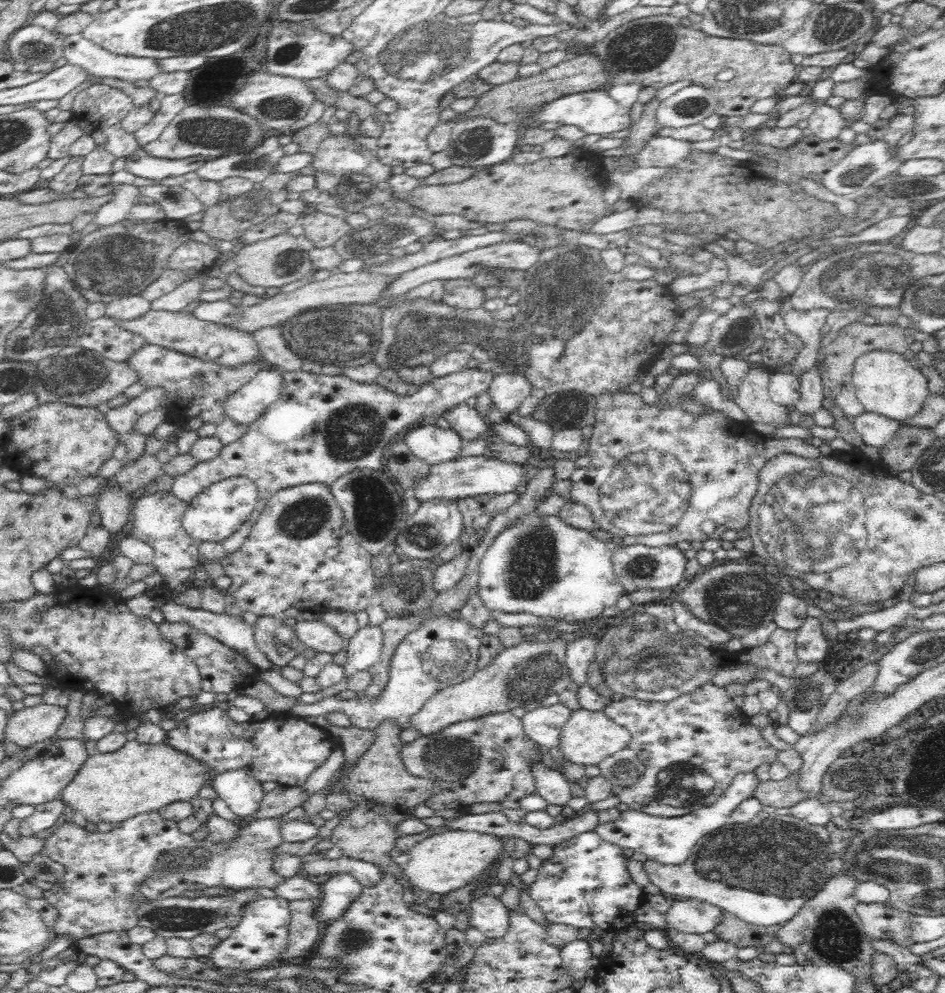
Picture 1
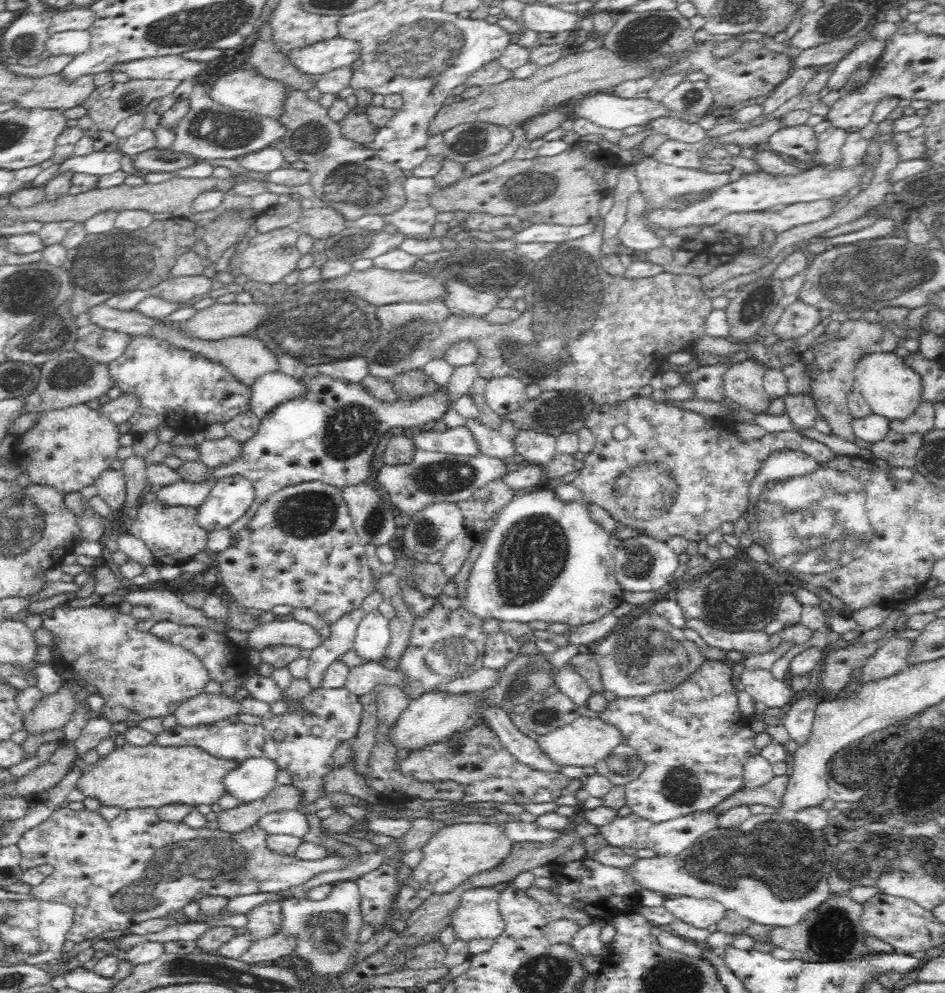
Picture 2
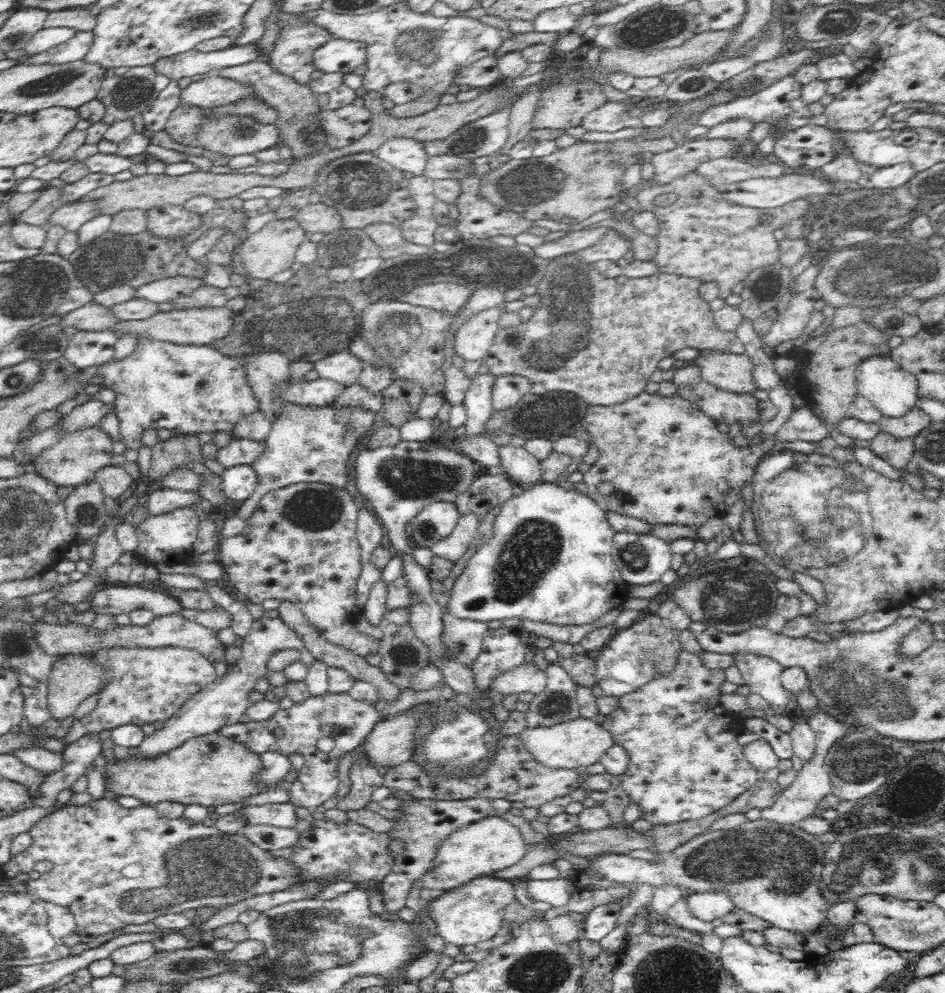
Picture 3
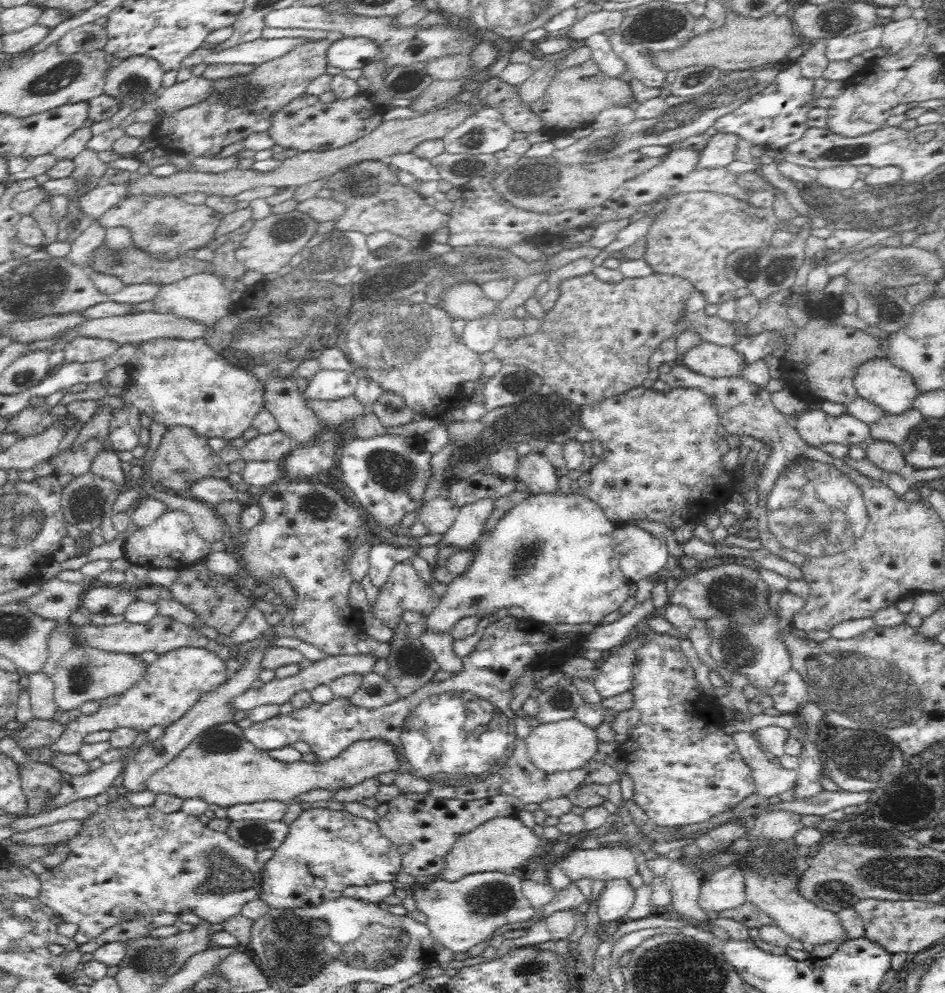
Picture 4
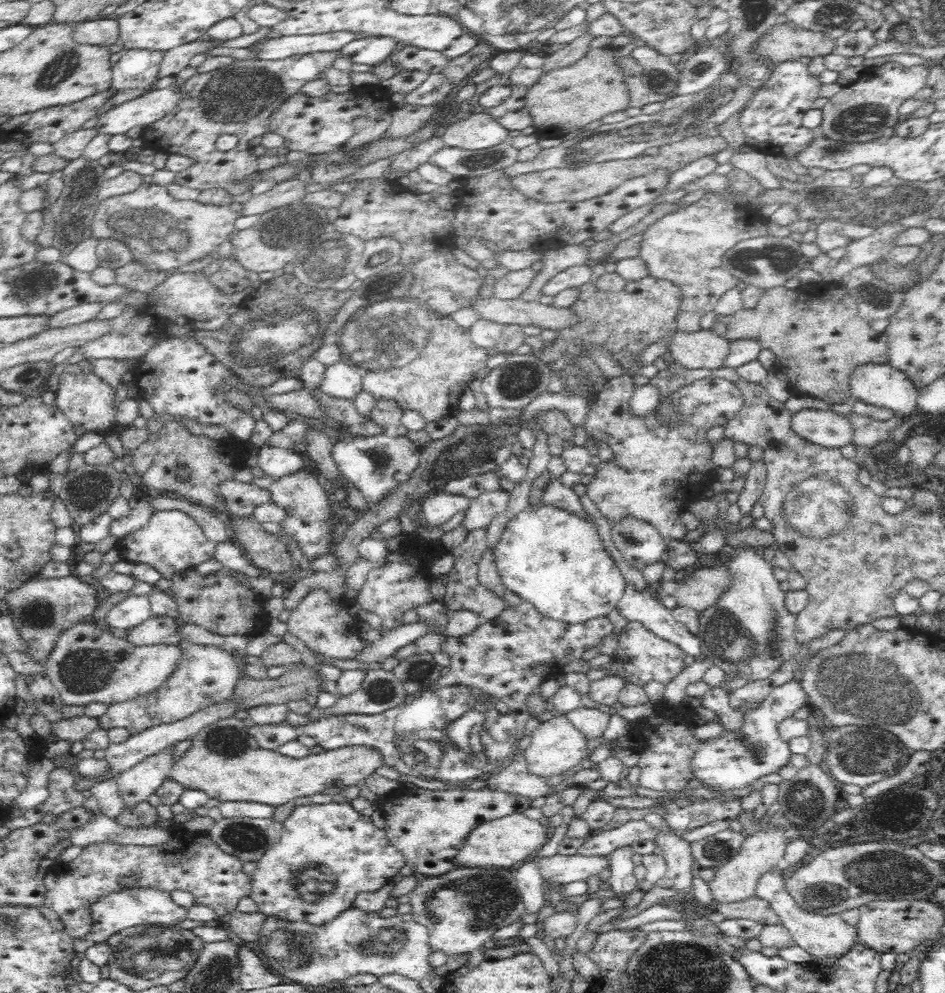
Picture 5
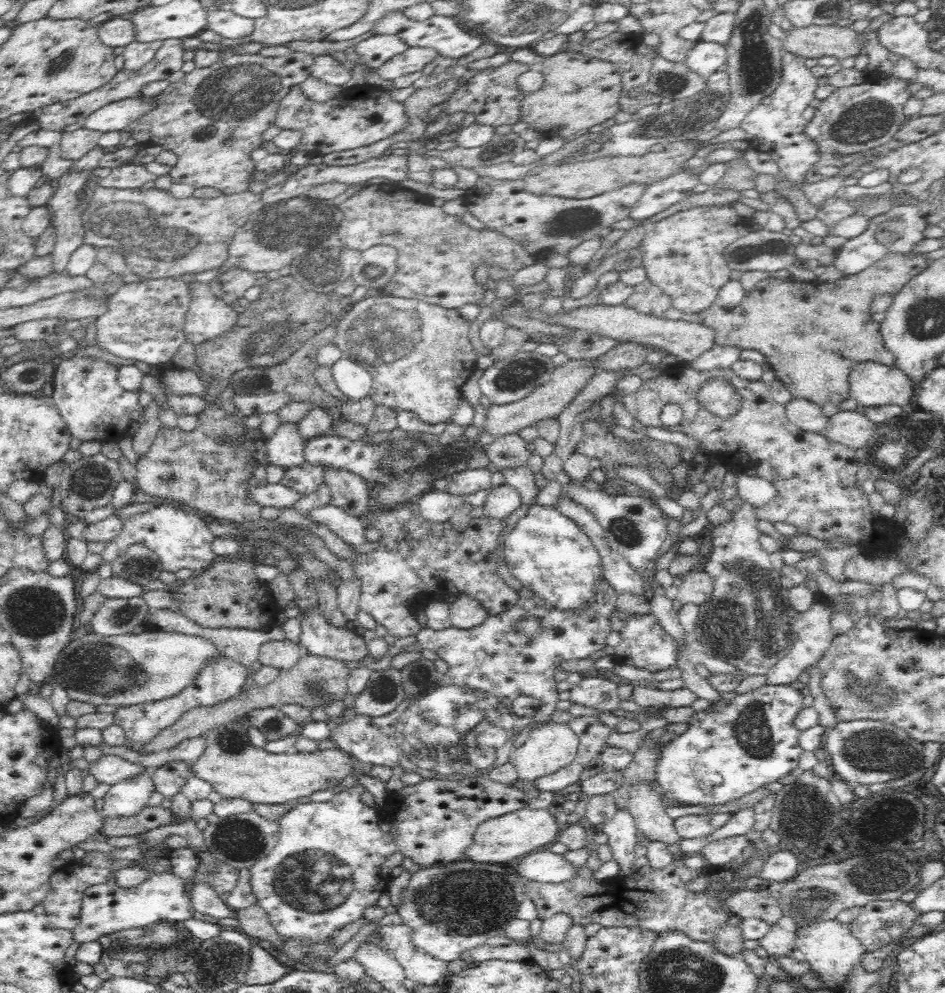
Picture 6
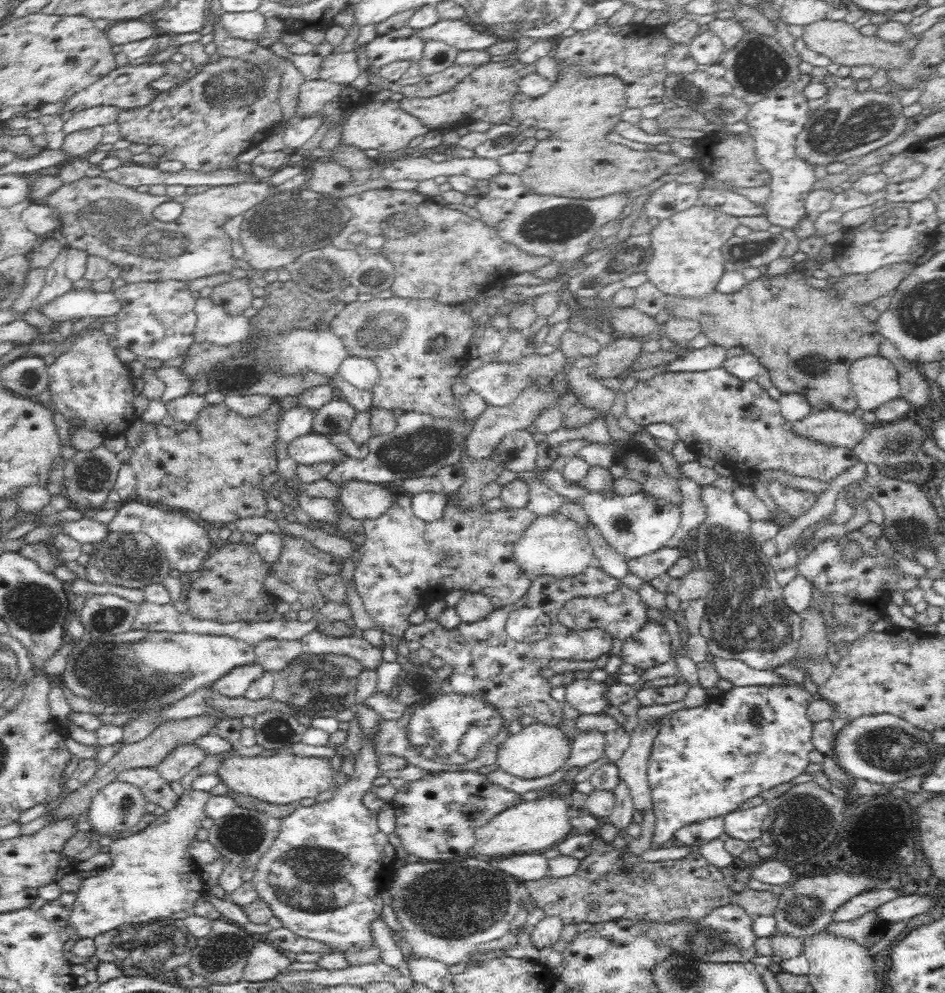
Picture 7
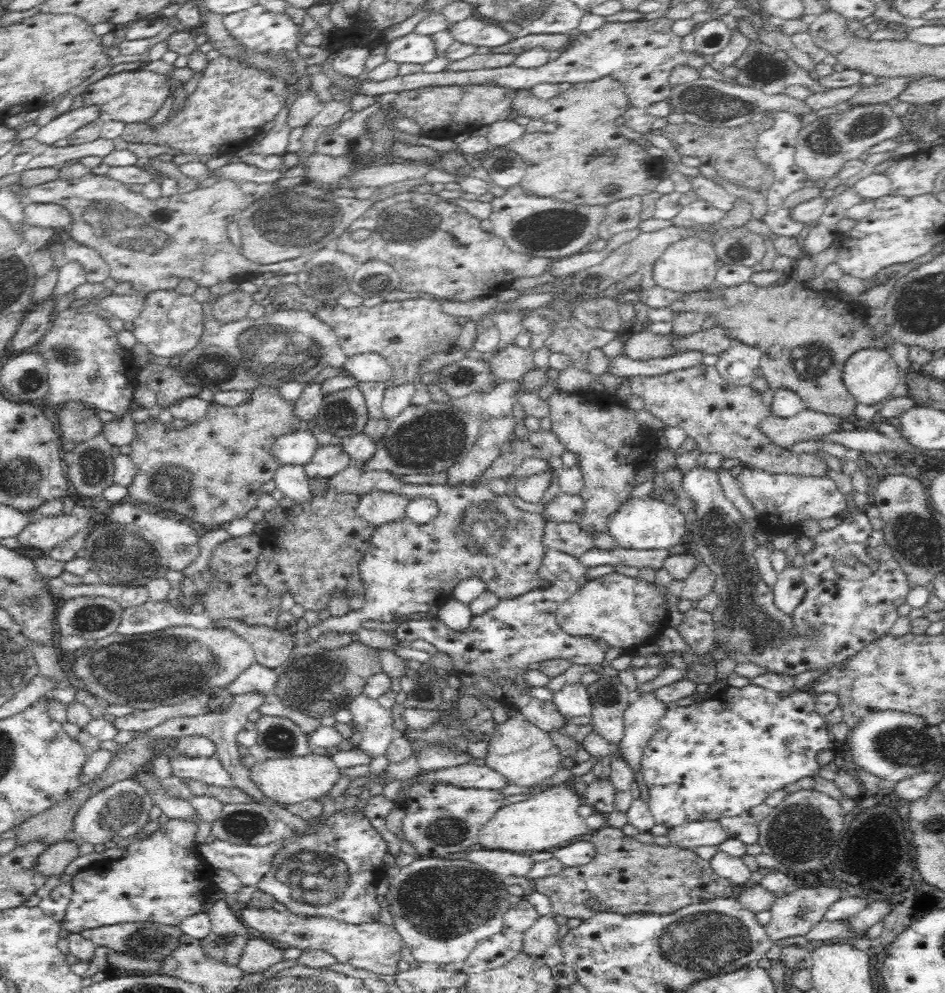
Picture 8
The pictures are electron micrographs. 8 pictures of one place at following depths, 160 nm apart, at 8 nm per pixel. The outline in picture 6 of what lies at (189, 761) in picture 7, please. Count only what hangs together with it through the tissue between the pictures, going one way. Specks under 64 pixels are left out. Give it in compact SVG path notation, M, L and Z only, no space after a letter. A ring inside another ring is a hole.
M232 721L226 724L220 724L208 730L204 734L204 752L202 756L189 765L186 762L173 762L165 764L154 770L155 790L160 792L164 798L170 798L186 785L189 777L195 776L200 781L210 784L214 792L220 794L223 799L244 799L253 804L284 804L291 800L298 799L300 796L310 796L318 791L328 790L338 782L354 776L354 765L350 753L344 753L338 748L328 748L326 750L316 749L309 753L286 752L280 754L272 754L265 748L258 748L250 742L248 738L249 722Z

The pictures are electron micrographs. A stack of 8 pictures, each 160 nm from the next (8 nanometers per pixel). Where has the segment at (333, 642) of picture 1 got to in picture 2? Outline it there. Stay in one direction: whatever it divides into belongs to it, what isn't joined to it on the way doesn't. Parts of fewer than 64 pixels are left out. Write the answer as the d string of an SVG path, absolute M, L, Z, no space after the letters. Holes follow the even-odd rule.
M273 621L260 623L254 632L249 632L249 648L262 651L266 646L296 646L301 650L316 650L324 642L318 630L307 623L297 621Z

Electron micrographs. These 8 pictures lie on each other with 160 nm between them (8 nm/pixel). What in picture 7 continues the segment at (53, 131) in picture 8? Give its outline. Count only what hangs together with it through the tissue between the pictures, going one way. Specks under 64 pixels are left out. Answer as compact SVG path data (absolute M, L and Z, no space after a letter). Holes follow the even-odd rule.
M96 106L82 112L72 113L63 126L65 134L80 130L88 130L97 126L105 127L107 124L116 123L122 112L116 106Z

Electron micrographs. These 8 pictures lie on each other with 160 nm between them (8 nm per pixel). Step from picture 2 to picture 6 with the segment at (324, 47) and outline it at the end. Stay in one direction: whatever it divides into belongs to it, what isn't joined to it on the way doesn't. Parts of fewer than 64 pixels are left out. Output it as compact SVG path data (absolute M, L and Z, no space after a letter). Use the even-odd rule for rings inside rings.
M398 35L371 36L354 46L354 52L362 57L363 63L376 72L377 69L409 47Z

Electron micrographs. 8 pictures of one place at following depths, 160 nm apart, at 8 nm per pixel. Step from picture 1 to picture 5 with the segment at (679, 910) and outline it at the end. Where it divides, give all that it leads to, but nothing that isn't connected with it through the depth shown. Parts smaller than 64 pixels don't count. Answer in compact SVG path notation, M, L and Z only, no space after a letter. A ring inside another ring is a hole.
M771 826L762 830L758 828L744 839L740 850L732 858L715 868L713 878L706 882L712 894L713 905L740 902L755 895L758 878L772 866L782 863L787 844L790 842L784 834L784 828L785 826Z

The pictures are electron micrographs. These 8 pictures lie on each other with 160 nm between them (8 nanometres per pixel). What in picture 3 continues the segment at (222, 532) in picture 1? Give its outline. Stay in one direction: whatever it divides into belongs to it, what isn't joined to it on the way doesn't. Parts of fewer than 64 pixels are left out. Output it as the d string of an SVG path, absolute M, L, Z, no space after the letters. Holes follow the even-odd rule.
M250 465L233 466L221 475L223 498L232 505L244 503L254 493L256 473Z

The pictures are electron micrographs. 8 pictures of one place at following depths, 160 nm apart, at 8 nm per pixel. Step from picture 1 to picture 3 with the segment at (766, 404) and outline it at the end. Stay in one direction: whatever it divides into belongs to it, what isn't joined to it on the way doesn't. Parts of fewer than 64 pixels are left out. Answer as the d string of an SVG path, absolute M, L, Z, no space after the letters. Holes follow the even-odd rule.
M710 354L692 361L699 367L704 381L720 390L741 395L753 395L758 389L753 379L753 362L744 354Z

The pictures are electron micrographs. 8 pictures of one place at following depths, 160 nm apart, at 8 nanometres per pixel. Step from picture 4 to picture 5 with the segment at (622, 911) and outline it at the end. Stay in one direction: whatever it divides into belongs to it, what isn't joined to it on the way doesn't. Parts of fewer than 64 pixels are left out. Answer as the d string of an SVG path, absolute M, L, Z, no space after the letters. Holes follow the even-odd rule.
M629 846L614 849L612 854L609 854L611 875L608 879L608 890L614 893L613 898L623 902L637 888L637 880L634 877L636 865L632 863L632 855Z

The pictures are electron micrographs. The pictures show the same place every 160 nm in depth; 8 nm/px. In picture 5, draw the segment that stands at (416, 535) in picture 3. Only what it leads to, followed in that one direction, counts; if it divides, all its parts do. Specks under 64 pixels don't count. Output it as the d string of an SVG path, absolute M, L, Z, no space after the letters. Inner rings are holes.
M441 489L425 496L420 504L429 527L440 527L455 514L468 509L471 500L462 495L446 494Z

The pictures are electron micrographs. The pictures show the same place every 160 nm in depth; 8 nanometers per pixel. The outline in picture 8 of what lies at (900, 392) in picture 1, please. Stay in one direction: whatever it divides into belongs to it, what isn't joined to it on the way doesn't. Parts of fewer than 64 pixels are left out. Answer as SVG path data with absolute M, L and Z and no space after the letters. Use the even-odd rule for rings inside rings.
M871 348L849 356L842 378L856 402L866 406L884 402L901 381L899 366L889 351Z

